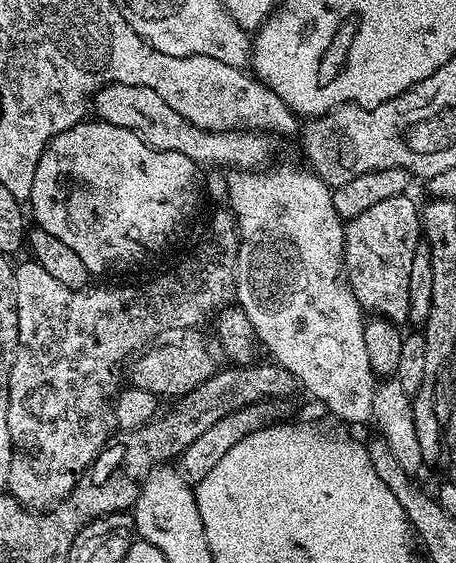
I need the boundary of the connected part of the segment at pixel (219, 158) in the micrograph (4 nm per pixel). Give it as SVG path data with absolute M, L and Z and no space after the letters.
M125 83L105 85L93 98L93 113L96 118L113 127L134 129L135 133L154 149L161 151L177 151L193 159L200 167L206 165L231 165L235 171L263 171L272 164L271 156L275 149L271 146L272 138L265 133L252 133L242 129L213 133L208 129L197 127L185 119L185 115L177 115L157 91L149 87L137 87Z

